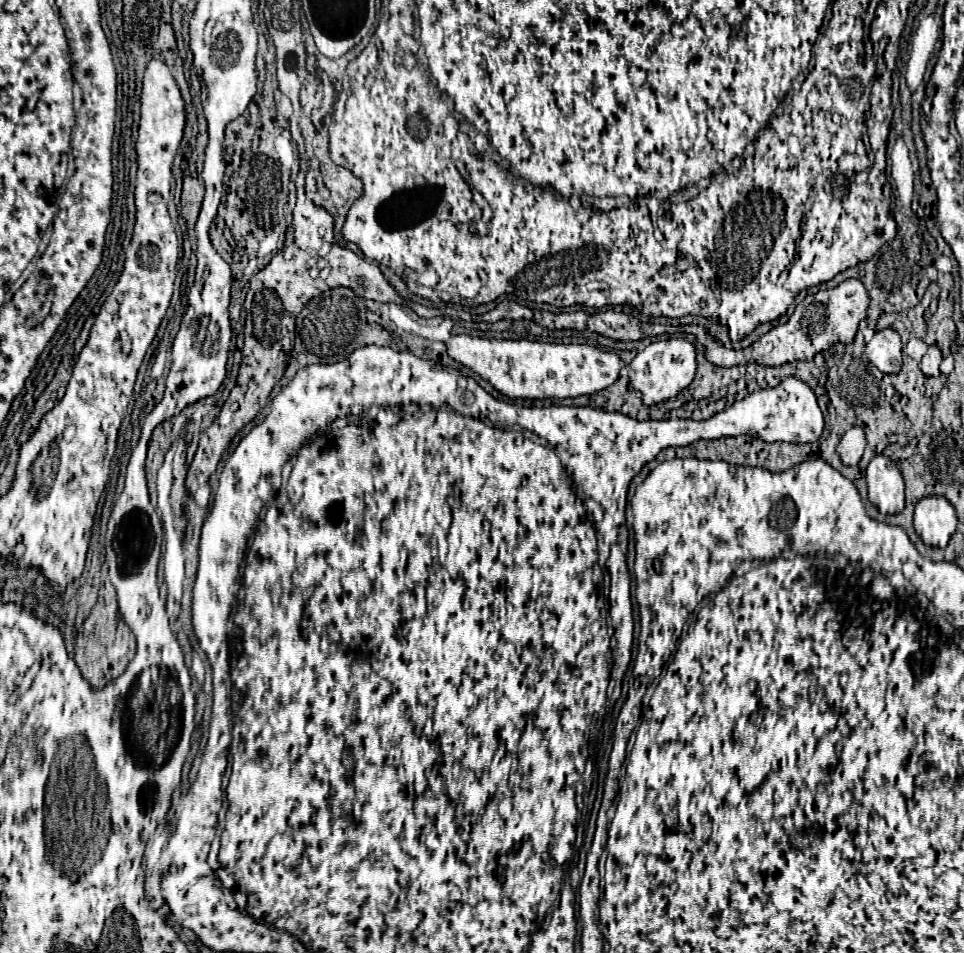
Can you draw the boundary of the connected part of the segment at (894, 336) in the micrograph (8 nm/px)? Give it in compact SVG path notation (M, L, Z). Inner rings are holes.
M878 330L866 344L868 360L884 374L896 374L902 368L902 342L896 330Z

